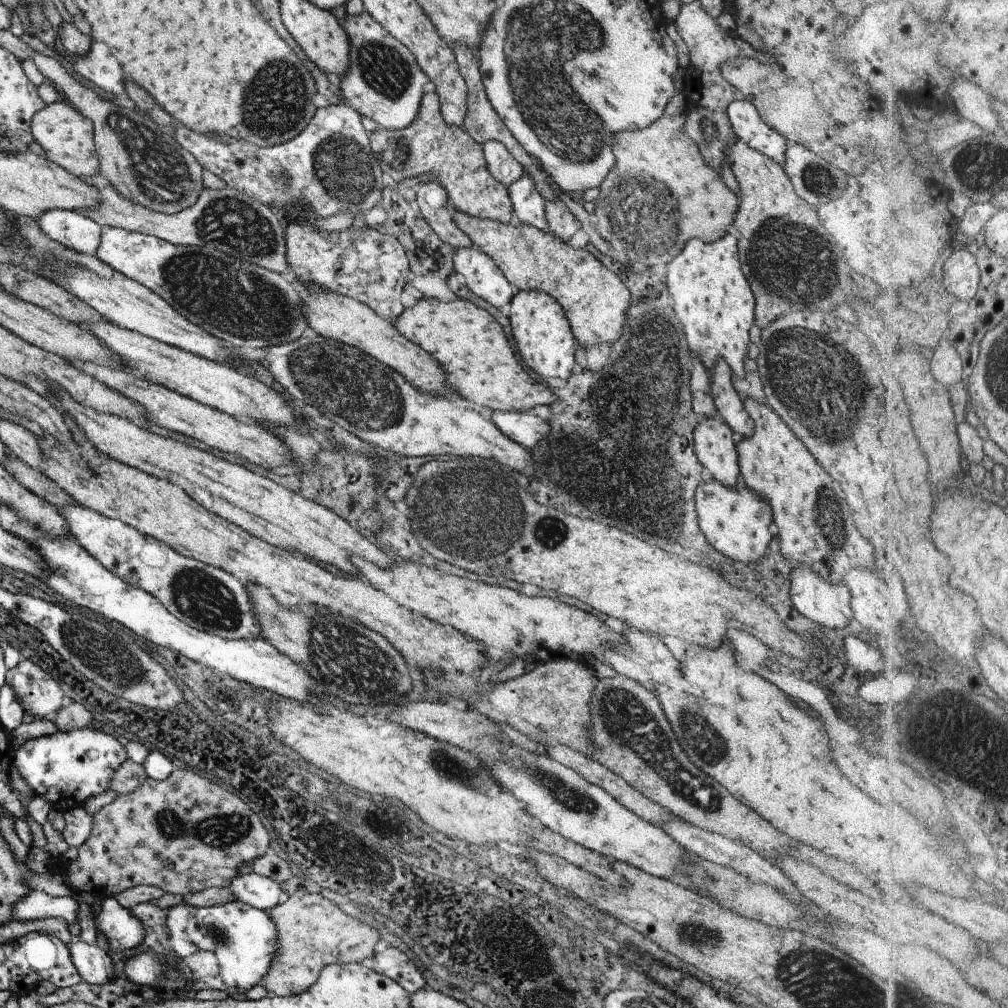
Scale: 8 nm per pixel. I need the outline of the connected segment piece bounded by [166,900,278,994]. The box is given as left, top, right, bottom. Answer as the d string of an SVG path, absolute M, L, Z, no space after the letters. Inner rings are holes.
M233 900L231 902L212 907L194 907L185 903L184 906L174 906L167 909L166 926L187 926L185 930L193 930L193 934L185 932L183 944L177 944L177 948L183 948L185 952L191 950L209 950L217 956L219 948L219 962L223 962L225 968L225 988L235 988L237 992L245 994L247 990L256 984L261 984L270 964L276 954L278 946L278 934L274 922L266 911L256 909L244 902ZM217 932L219 932L219 946L217 946ZM203 938L209 938L209 944L203 944Z

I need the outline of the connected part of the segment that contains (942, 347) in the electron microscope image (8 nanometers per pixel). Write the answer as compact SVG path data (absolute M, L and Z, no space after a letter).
M946 335L939 341L931 359L932 371L939 382L948 386L966 379L963 374L961 356L959 356L957 348L953 346L953 342Z

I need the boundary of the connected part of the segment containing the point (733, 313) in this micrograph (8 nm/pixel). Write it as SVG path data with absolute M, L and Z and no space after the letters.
M727 232L720 239L708 243L688 238L682 249L667 262L665 280L671 309L683 329L687 354L695 353L707 372L719 357L736 377L741 378L749 327L754 323L754 296L739 266L735 238Z

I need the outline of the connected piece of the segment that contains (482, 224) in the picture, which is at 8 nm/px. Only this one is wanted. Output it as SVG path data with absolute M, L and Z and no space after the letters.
M451 210L451 214L453 222L482 253L485 253L495 263L507 282L515 285L518 290L531 289L544 292L559 303L565 313L565 318L568 320L577 347L585 348L589 344L617 340L617 336L621 332L625 308L629 306L629 290L621 284L621 280L613 272L609 272L586 248L572 248L549 230L542 231L531 225L519 223L518 226L512 226L497 220L475 218L457 210Z

